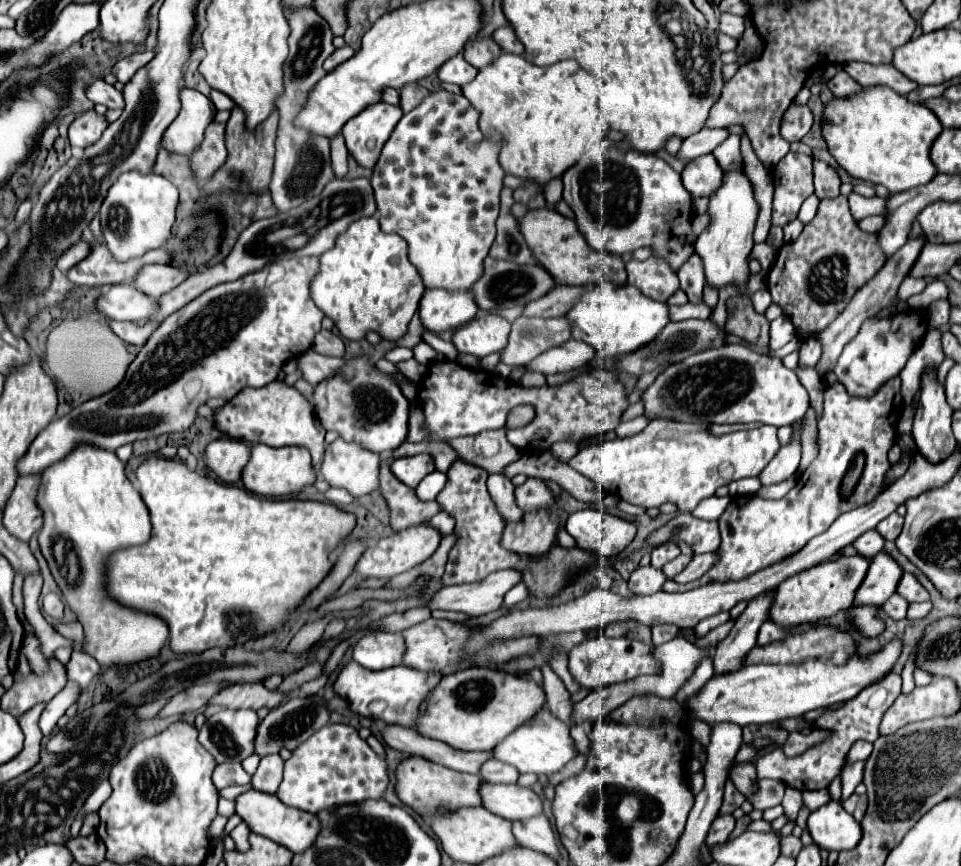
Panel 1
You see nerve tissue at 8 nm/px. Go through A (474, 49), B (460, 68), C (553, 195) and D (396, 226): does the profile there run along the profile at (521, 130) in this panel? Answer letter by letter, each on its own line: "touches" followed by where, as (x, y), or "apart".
A: touches (491, 61)
B: touches (471, 79)
C: touches (551, 179)
D: touches (478, 119)

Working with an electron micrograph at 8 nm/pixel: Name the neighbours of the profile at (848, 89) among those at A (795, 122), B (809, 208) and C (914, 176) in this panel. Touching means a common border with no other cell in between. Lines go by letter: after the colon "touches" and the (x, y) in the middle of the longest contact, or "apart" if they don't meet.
A: apart
B: apart
C: touches (850, 97)

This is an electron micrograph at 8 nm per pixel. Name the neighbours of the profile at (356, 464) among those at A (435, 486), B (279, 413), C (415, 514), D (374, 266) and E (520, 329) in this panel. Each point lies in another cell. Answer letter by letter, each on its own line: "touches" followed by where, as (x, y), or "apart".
A: apart
B: touches (323, 457)
C: touches (379, 474)
D: apart
E: apart

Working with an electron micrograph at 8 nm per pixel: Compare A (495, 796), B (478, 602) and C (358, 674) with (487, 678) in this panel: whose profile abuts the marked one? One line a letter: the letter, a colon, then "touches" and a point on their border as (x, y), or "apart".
A: apart
B: apart
C: touches (419, 709)

